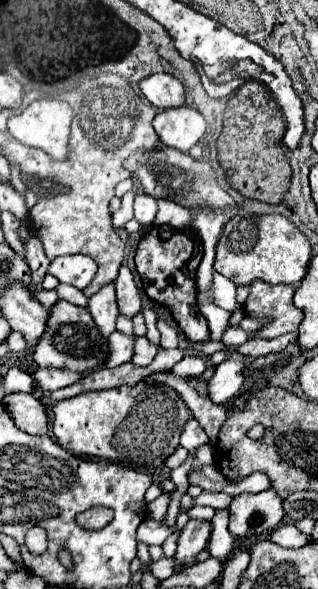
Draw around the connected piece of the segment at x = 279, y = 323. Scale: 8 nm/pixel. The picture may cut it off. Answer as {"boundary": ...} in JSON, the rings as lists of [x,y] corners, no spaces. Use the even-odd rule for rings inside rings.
{"boundary":[[[256,280],[250,286],[250,296],[244,304],[244,310],[252,318],[266,318],[270,316],[272,322],[258,330],[254,336],[260,338],[276,338],[288,332],[296,332],[302,322],[302,310],[292,304],[294,286],[290,284],[266,284]]]}

